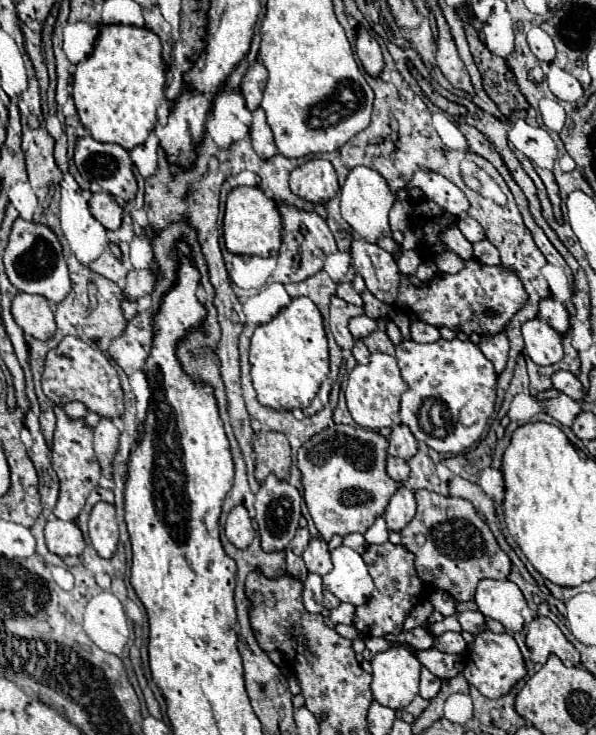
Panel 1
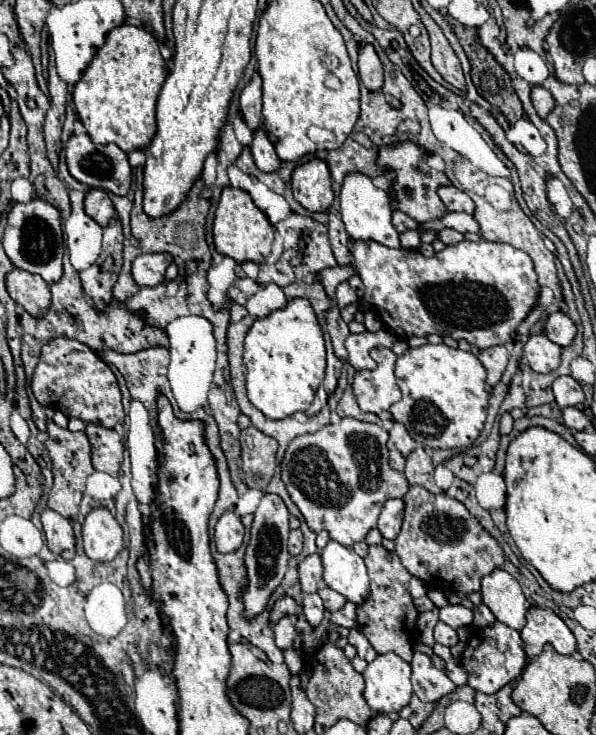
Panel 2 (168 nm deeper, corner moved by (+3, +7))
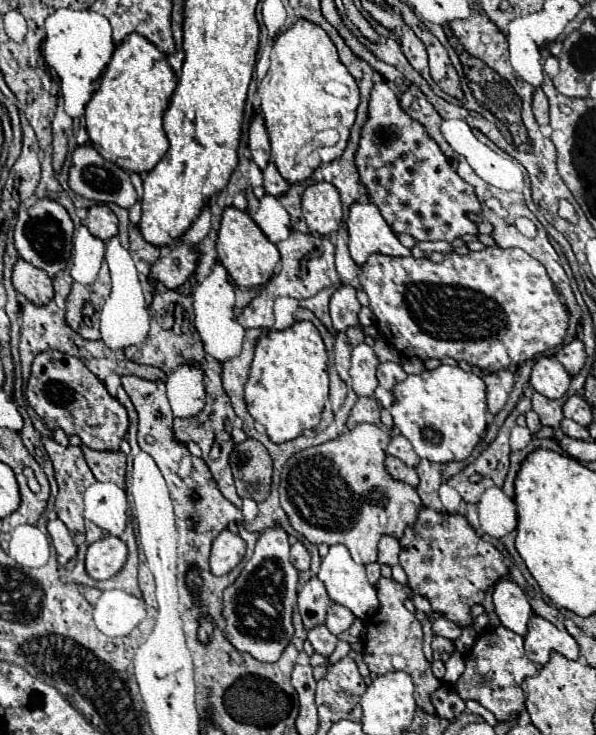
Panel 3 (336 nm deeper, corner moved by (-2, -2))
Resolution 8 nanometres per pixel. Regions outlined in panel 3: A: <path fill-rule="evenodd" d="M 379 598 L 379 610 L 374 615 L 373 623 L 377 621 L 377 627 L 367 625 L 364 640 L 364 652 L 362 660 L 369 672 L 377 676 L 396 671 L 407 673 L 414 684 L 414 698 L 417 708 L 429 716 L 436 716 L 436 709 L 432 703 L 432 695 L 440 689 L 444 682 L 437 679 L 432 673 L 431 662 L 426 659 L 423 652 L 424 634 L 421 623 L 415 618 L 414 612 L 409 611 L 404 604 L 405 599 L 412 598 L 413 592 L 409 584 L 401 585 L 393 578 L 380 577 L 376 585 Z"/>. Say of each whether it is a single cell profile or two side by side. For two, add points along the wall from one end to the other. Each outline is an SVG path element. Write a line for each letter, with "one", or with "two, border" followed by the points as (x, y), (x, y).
A: one

